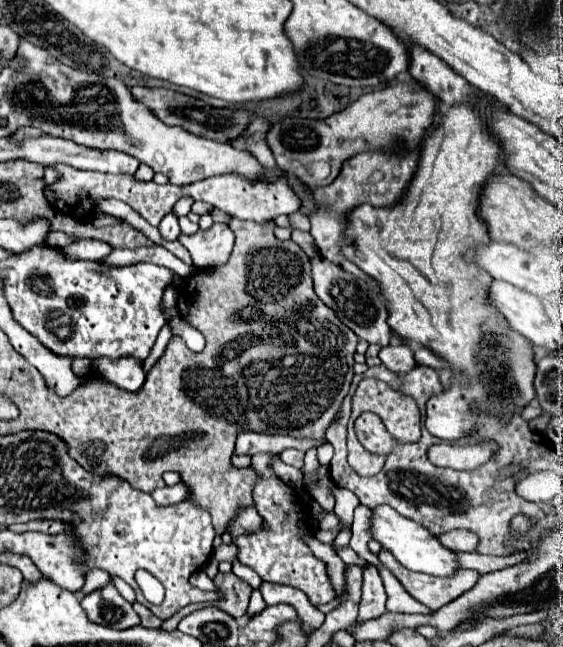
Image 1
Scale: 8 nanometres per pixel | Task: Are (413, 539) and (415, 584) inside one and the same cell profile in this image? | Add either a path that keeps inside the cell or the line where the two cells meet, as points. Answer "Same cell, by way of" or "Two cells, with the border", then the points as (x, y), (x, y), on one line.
Two cells, with the border (382, 548), (389, 550), (404, 568), (414, 572), (431, 574), (435, 577), (450, 577), (452, 574), (457, 573), (460, 568)

